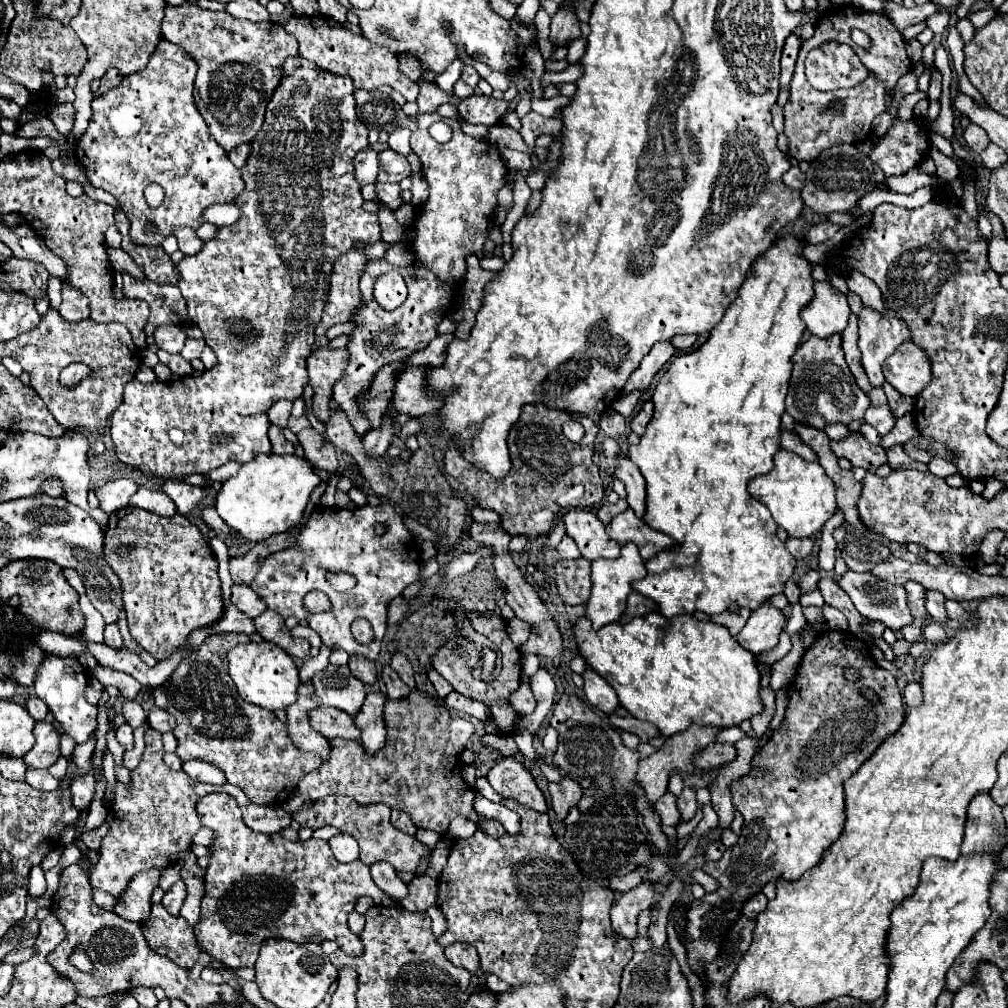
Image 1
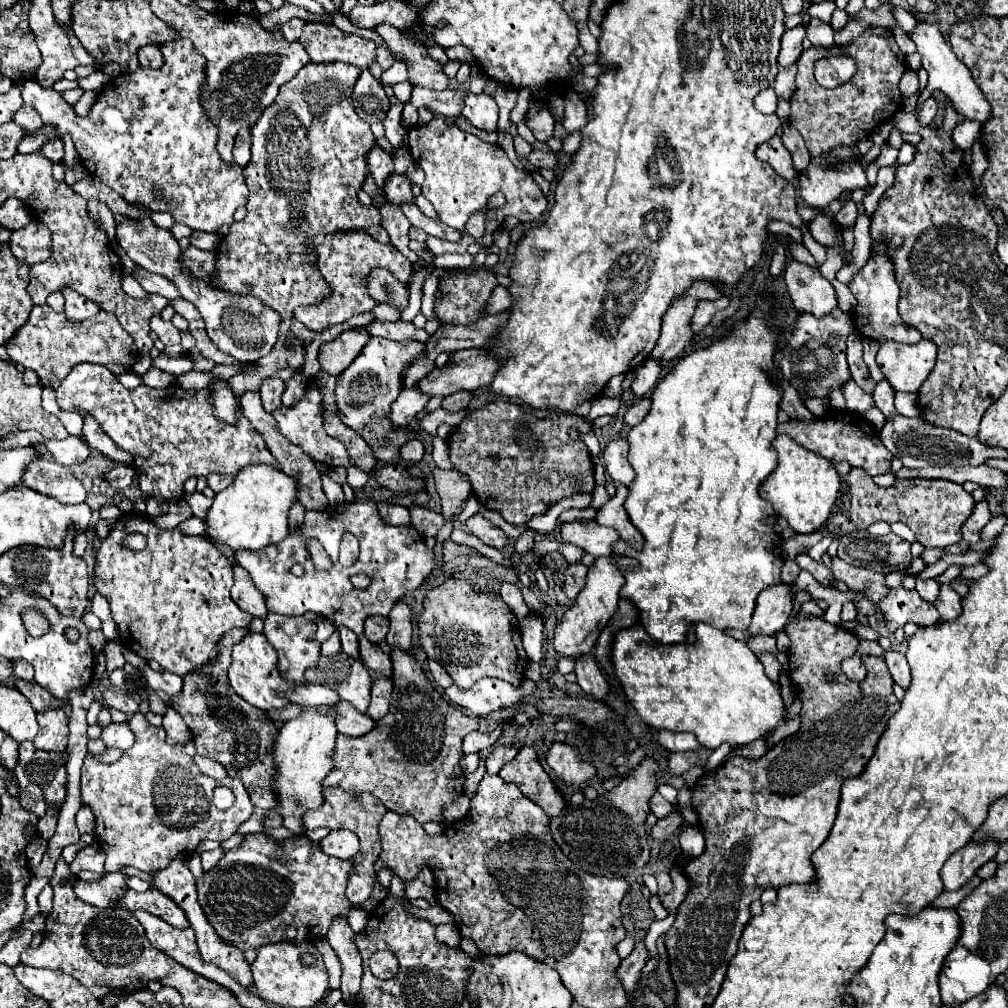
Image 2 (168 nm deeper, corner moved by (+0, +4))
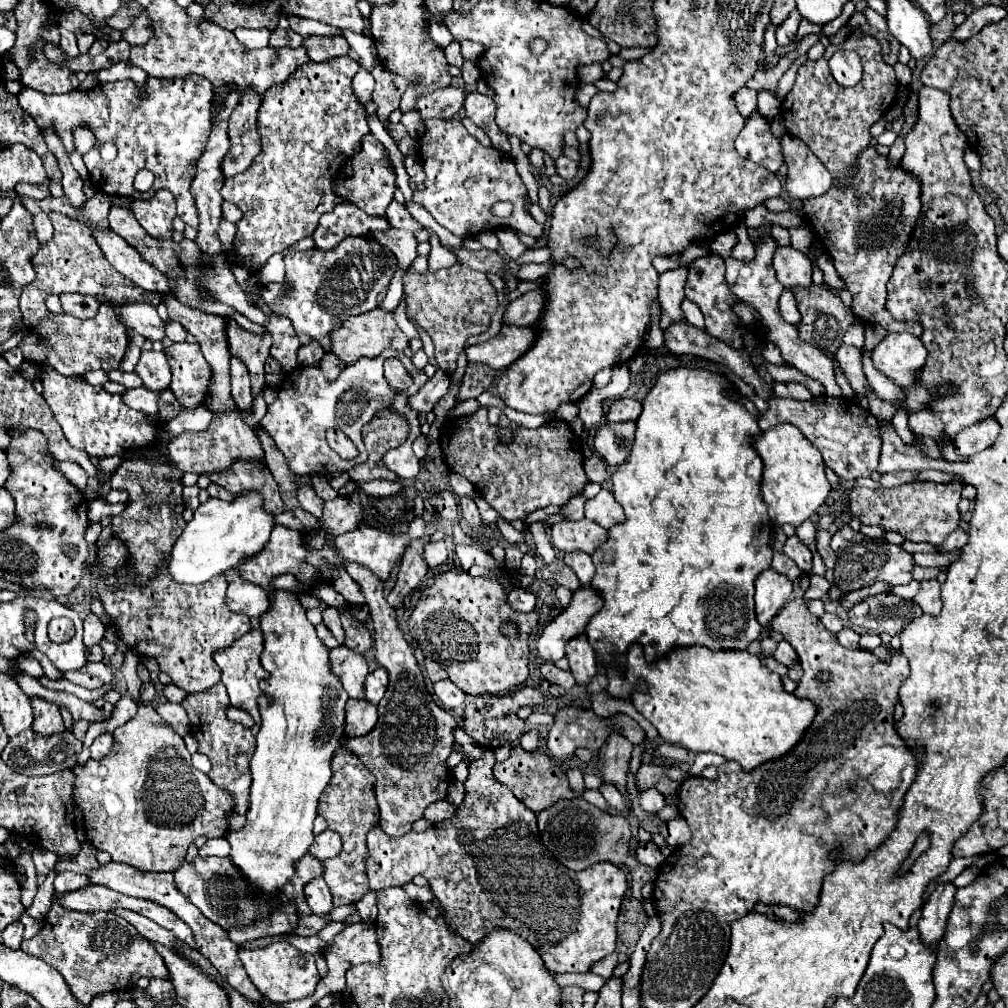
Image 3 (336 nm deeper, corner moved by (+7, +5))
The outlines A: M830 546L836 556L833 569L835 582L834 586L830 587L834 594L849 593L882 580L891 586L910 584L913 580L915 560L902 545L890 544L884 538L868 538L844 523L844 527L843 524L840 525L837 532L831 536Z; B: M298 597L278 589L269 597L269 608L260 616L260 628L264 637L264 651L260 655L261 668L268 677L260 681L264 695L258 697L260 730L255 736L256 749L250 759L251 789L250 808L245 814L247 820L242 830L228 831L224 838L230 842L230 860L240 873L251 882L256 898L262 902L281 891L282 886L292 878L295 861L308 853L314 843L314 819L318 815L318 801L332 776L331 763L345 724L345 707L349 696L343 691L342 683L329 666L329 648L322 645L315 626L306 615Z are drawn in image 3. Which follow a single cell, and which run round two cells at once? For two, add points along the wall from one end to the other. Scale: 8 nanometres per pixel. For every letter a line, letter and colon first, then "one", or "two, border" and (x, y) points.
A: one
B: one

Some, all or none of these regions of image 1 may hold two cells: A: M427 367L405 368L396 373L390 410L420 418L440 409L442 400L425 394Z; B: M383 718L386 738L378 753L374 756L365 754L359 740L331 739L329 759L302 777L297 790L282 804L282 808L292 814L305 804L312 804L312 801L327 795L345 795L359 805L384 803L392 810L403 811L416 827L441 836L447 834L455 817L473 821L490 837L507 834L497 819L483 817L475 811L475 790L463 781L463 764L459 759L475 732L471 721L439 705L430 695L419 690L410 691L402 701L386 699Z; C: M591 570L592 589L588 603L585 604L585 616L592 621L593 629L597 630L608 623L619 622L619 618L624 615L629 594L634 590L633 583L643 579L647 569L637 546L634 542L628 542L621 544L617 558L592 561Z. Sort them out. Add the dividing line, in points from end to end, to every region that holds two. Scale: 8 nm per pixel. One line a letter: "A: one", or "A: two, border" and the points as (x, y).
A: one
B: one
C: one

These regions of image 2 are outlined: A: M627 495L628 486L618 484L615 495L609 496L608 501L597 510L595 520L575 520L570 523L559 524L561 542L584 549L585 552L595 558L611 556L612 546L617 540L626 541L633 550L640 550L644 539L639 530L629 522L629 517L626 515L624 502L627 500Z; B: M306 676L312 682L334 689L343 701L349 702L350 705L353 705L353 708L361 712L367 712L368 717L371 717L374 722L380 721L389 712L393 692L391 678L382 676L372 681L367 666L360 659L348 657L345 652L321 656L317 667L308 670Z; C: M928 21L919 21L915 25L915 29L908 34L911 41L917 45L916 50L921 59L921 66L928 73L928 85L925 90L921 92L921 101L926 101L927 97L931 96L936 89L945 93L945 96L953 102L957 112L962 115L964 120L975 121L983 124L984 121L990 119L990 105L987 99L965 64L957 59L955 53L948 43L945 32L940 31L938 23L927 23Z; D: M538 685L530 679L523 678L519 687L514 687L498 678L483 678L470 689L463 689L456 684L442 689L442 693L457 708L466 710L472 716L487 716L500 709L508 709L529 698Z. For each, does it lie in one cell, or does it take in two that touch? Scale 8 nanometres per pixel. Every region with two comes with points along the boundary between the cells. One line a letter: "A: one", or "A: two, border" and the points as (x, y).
A: two, border (593, 520), (599, 524), (611, 527), (620, 539)
B: two, border (372, 681), (369, 692), (369, 704), (366, 711)
C: one
D: one

